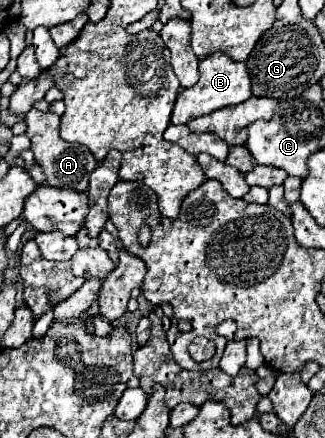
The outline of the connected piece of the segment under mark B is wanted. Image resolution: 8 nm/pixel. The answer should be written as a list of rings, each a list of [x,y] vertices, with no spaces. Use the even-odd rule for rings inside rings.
[[[212,53],[210,57],[200,61],[200,81],[192,87],[186,87],[178,93],[174,111],[172,111],[172,123],[188,123],[194,117],[206,115],[210,111],[238,105],[246,99],[250,99],[250,75],[246,71],[244,63],[238,63],[224,53]]]

